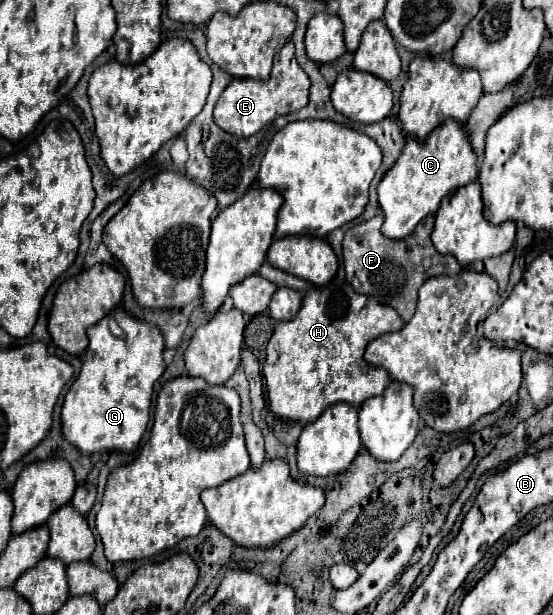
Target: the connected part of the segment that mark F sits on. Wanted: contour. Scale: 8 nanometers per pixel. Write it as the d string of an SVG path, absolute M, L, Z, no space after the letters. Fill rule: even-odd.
M380 215L352 227L342 241L346 281L354 287L354 291L366 293L368 297L382 301L384 305L398 309L400 317L408 323L416 311L418 287L428 277L456 275L458 271L462 271L460 263L452 255L440 255L434 249L430 241L432 225L434 225L434 215L428 215L418 223L416 231L404 239L384 237L380 233Z

